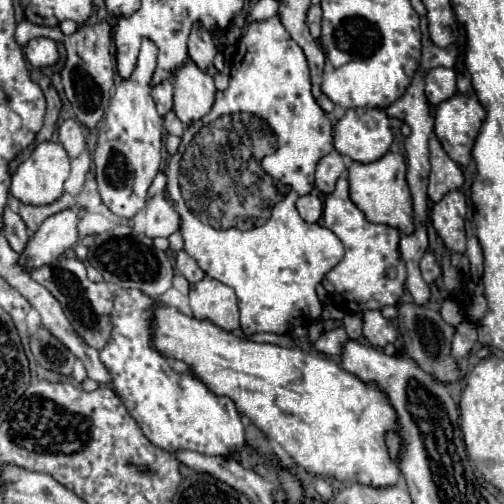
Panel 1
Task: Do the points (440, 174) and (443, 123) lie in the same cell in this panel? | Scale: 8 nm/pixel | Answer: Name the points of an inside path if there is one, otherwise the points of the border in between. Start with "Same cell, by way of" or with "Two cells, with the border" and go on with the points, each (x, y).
Two cells, with the border (433, 135), (437, 136), (446, 154), (464, 169)

